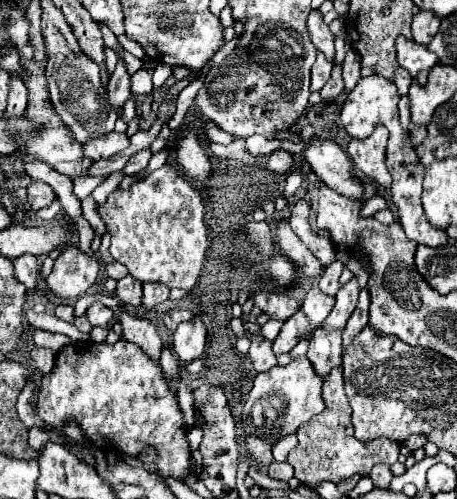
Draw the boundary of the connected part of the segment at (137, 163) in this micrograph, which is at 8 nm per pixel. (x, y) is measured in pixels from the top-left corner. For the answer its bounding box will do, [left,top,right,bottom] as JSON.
[124,148,152,176]

